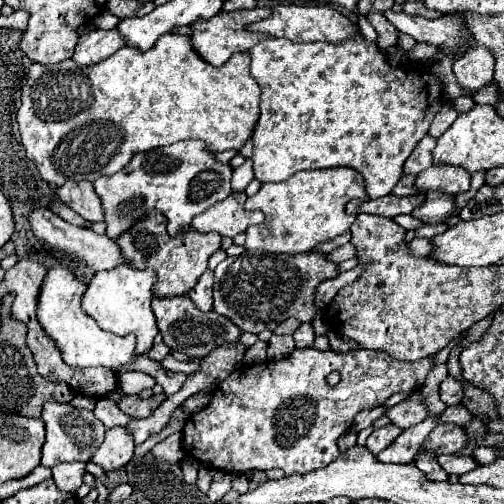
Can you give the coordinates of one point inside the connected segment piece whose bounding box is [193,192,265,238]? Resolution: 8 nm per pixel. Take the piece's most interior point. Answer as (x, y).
(227, 218)

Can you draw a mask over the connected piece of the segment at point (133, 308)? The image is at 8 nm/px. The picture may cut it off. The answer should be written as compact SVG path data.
M117 266L113 270L95 272L87 284L87 290L81 296L81 308L89 314L101 328L115 332L119 336L135 334L137 336L137 354L143 354L151 348L157 330L155 314L151 310L153 286L157 284L157 274L153 268L137 270L131 266Z

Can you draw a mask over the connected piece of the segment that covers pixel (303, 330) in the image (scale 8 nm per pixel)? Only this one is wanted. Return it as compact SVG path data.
M301 323L293 334L296 348L310 348L314 346L314 330L310 323Z

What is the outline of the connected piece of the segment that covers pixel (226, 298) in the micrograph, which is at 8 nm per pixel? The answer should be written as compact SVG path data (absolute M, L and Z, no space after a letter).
M245 250L235 258L225 258L215 268L213 310L229 316L243 332L253 334L259 334L263 330L275 330L275 326L291 316L301 322L311 322L317 314L317 286L339 274L339 264L331 262L327 256L329 254L323 252L265 254Z

